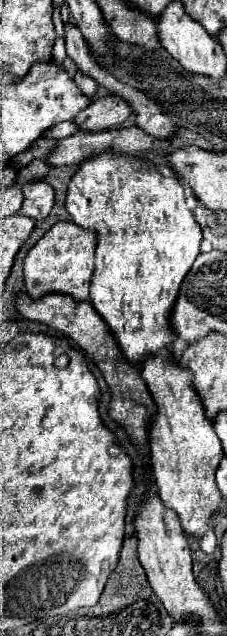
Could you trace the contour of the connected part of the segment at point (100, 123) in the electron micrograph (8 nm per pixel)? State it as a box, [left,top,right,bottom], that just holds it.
[73,95,131,131]

